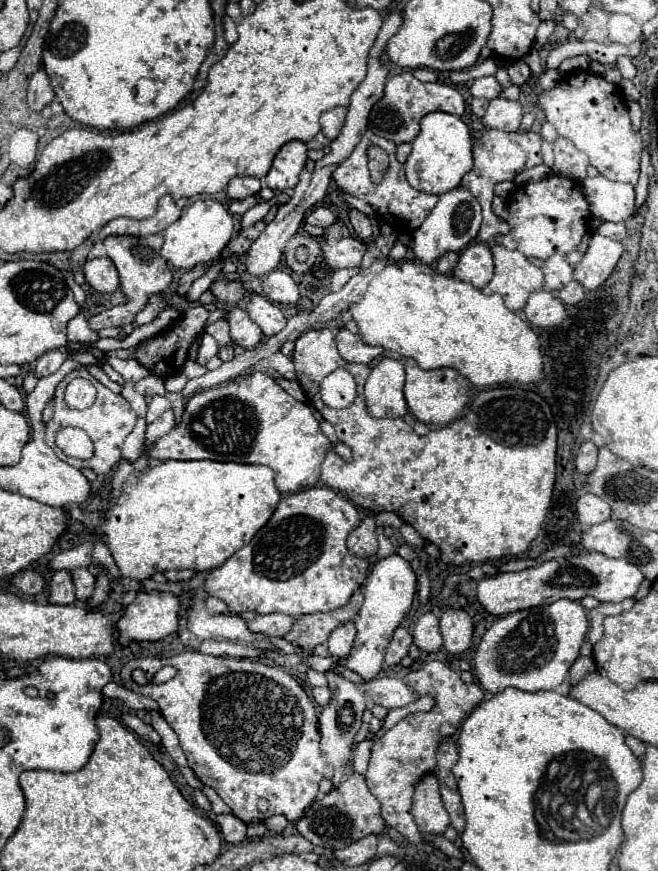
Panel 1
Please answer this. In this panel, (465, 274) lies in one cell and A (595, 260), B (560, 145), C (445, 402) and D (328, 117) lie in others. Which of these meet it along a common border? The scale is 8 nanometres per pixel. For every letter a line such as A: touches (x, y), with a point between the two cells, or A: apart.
A: apart
B: apart
C: apart
D: apart

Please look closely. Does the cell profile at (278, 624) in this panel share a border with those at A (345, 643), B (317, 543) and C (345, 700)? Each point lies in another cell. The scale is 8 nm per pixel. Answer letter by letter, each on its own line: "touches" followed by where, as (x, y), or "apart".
A: apart
B: touches (276, 612)
C: apart

